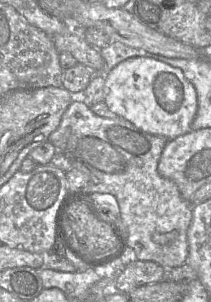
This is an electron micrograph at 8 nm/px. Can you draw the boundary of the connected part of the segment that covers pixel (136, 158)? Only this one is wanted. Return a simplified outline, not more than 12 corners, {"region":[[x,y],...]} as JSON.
{"region":[[75,100],[48,141],[114,197],[137,260],[186,263],[167,138]]}

